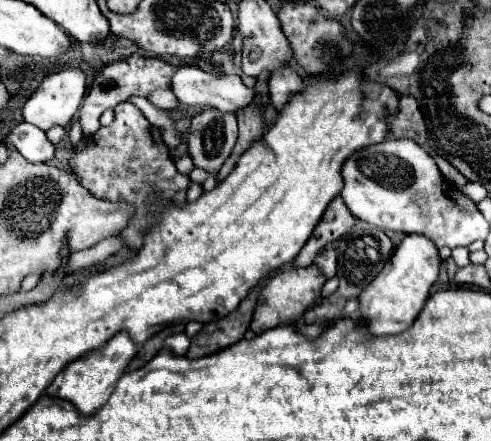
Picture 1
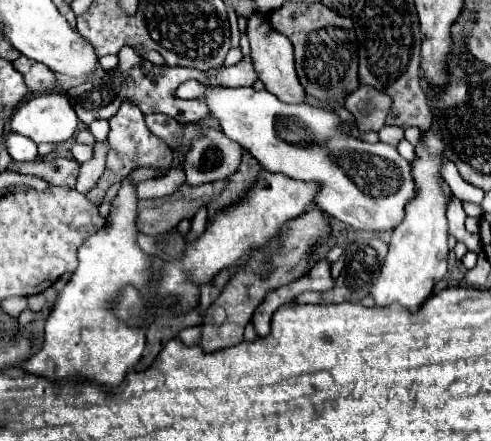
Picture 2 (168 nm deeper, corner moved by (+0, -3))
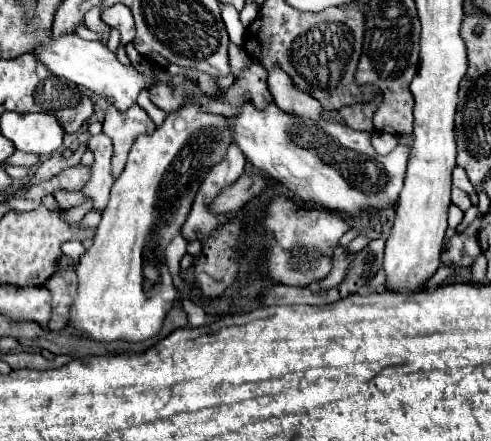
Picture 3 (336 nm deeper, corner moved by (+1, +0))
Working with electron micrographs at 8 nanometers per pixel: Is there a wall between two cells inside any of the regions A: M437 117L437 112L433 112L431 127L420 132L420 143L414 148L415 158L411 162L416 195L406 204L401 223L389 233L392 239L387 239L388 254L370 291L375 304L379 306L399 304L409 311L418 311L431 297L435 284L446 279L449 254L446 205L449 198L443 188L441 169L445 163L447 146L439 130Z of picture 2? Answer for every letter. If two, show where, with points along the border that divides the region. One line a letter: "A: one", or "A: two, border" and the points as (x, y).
A: one

